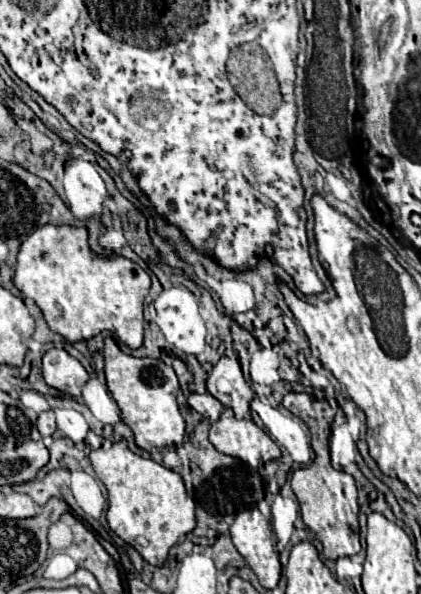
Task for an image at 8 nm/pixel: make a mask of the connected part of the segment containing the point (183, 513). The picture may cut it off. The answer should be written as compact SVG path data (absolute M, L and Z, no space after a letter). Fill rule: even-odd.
M125 439L91 451L89 459L97 477L107 487L109 529L131 545L149 565L161 567L169 549L195 527L195 503L187 495L181 475L153 459L131 453Z

